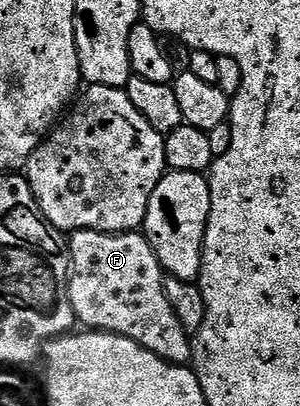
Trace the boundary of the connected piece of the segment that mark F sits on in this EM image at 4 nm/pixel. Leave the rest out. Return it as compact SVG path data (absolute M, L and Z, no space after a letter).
M76 231L69 236L70 300L74 318L83 328L91 331L111 331L123 335L136 345L156 353L169 363L186 365L192 359L192 339L180 325L172 305L168 305L168 293L164 293L164 272L152 245L145 234L138 231L121 231L119 235L103 231Z

